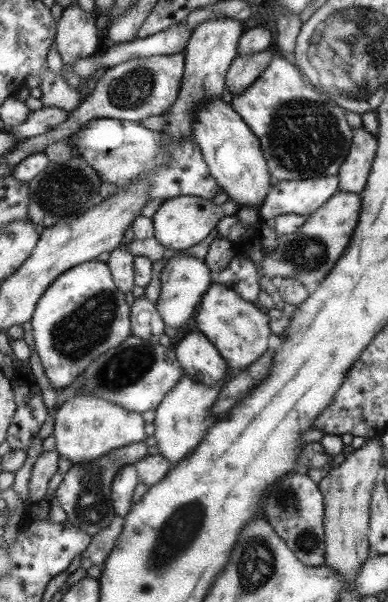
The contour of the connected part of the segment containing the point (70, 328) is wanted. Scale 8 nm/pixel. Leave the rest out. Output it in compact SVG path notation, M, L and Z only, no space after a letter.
M97 259L89 263L78 264L65 274L59 275L39 300L38 309L34 311L31 325L35 337L35 350L41 358L45 375L51 380L55 391L69 386L105 352L126 343L130 339L131 328L133 328L133 326L129 326L129 304L125 302L125 294L114 283L109 265Z

